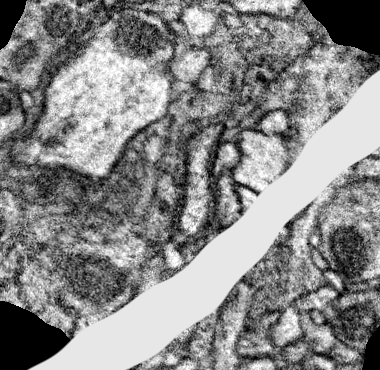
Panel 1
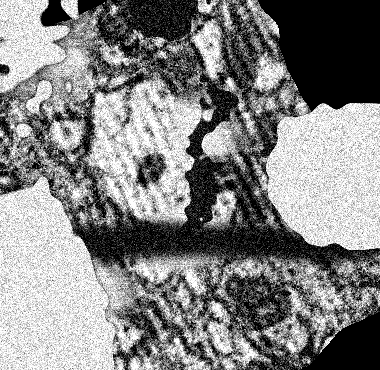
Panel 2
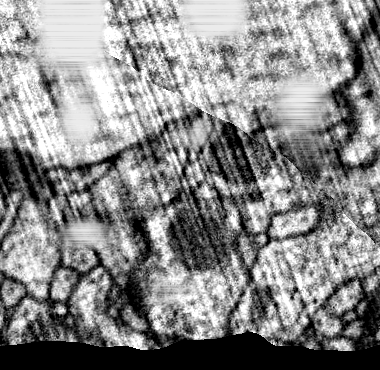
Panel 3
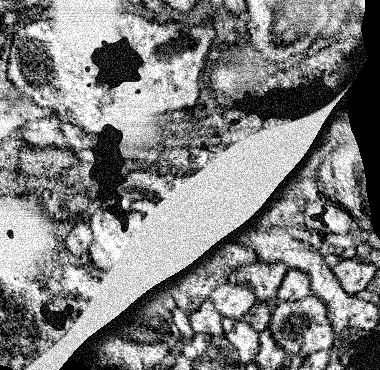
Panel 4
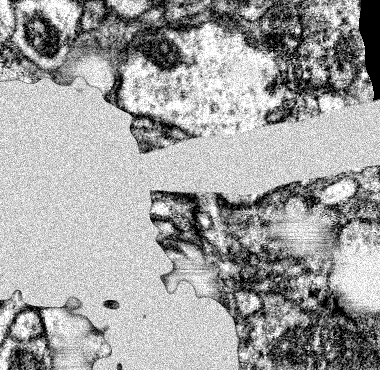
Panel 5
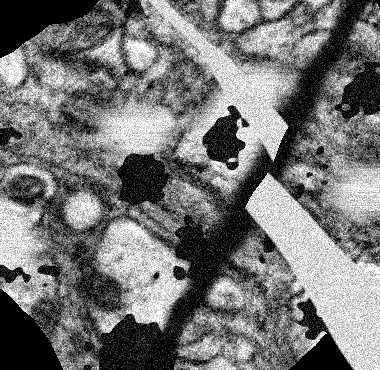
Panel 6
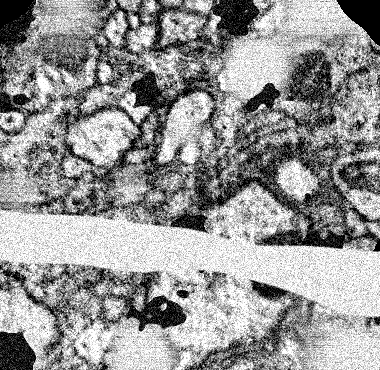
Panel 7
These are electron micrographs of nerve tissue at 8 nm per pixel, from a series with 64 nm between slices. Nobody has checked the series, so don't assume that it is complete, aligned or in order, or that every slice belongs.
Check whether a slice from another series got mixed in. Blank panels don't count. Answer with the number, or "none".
3

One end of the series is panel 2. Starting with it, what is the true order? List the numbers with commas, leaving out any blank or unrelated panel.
2, 6, 5, 7, 4, 1

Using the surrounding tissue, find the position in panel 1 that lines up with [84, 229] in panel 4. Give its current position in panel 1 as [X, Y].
[265, 125]

